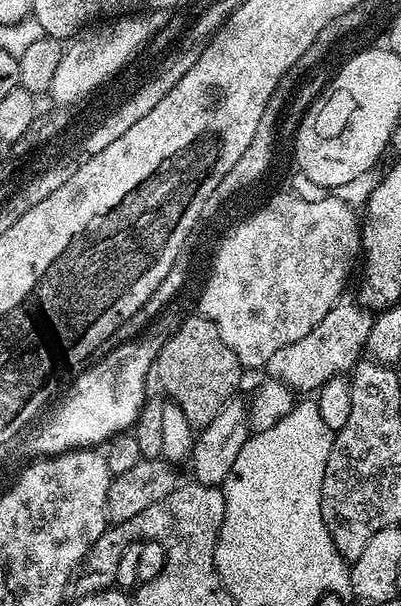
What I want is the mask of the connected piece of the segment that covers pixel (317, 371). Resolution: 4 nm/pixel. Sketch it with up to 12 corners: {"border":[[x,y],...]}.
{"border":[[348,296],[263,367],[294,392],[362,361],[374,315]]}

